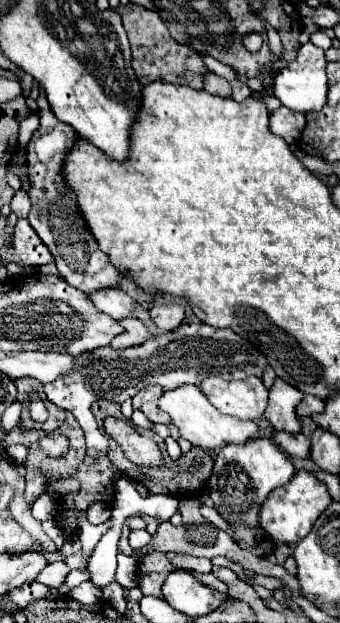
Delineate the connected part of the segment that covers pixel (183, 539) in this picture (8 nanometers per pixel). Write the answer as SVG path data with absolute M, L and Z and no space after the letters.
M180 499L182 525L172 525L170 521L160 523L158 533L156 533L156 535L152 537L152 541L150 541L144 549L140 549L140 551L134 551L134 549L130 547L128 535L120 535L118 551L124 553L124 555L130 555L130 557L136 557L136 559L140 559L140 557L144 557L144 555L148 555L148 553L154 553L154 551L162 551L162 553L182 553L182 555L206 557L206 559L212 559L212 557L216 557L216 555L224 555L224 557L228 557L228 559L234 559L234 561L236 561L238 565L242 565L244 569L250 569L250 571L254 571L254 573L258 573L258 575L270 575L270 577L282 579L292 591L298 591L298 589L300 589L300 587L298 587L298 579L296 579L294 575L290 575L282 565L270 563L268 559L260 559L260 557L252 555L250 551L240 549L240 547L232 541L232 537L230 537L226 531L222 531L222 529L214 527L212 523L208 523L208 521L200 515L198 505L200 505L198 499Z

